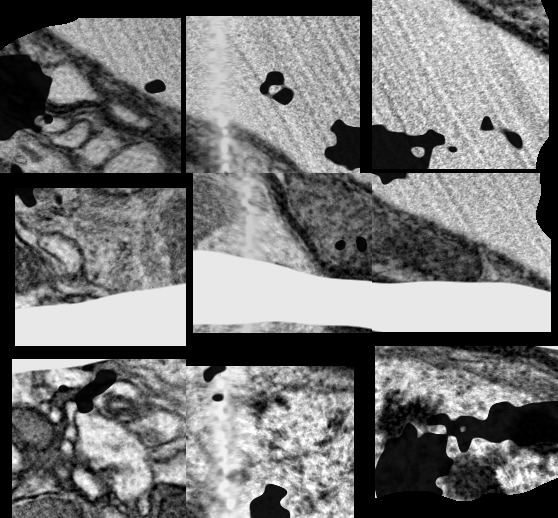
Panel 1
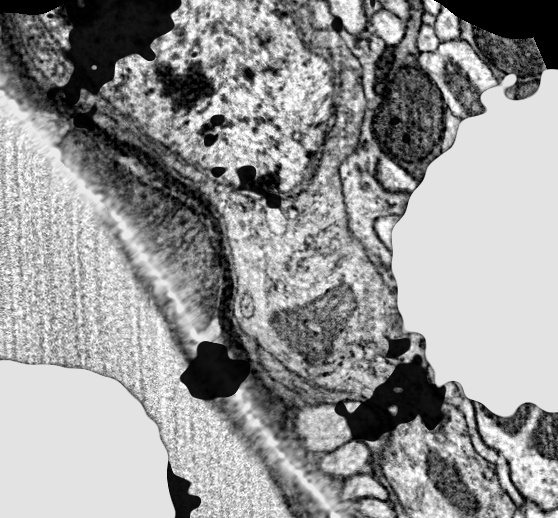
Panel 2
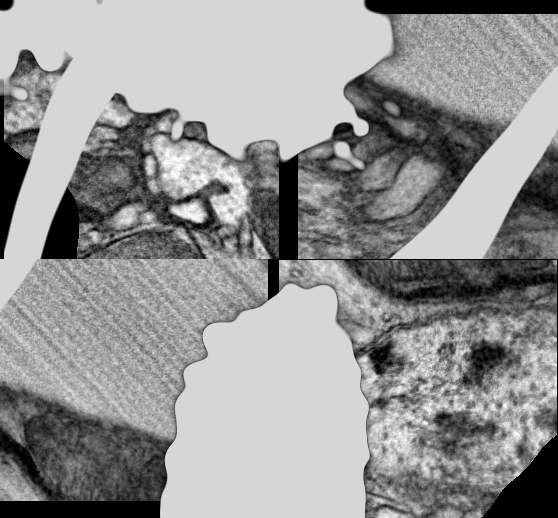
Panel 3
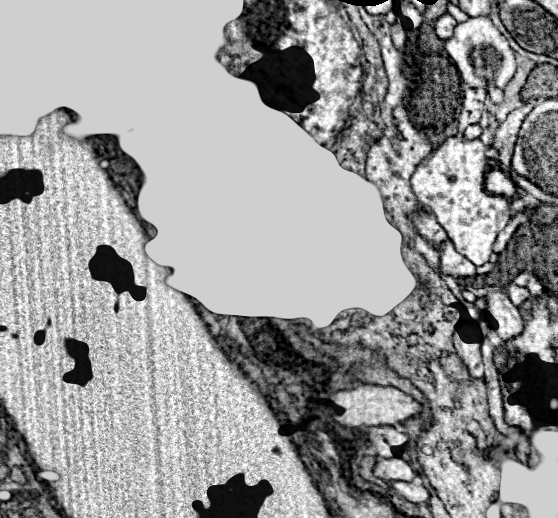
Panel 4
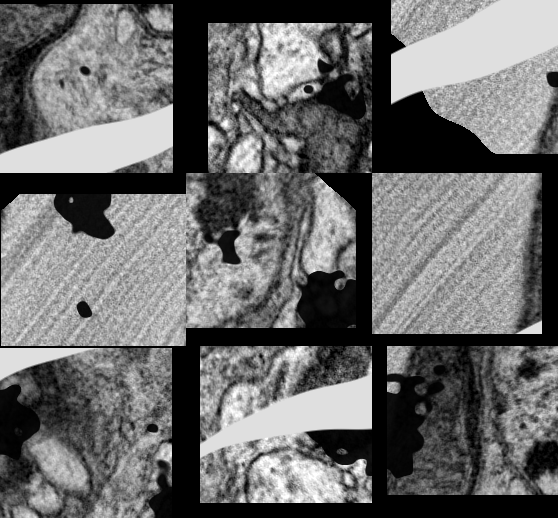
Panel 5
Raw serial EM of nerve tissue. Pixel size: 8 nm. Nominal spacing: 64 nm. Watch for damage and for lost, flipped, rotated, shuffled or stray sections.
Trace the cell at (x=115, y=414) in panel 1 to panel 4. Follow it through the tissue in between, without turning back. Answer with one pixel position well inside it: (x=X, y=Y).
(x=451, y=263)

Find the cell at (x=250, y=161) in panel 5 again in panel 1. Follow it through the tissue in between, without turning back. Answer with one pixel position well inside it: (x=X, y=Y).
(x=61, y=376)

